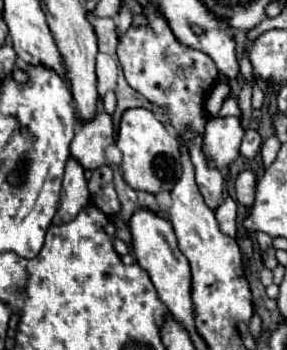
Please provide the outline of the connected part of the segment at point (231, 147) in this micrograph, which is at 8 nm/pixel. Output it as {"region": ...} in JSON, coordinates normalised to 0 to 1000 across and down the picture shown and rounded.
{"region":[[[819,331],[798,337],[728,337],[707,377],[707,434],[721,446],[721,469],[756,486],[784,486],[833,446],[833,411],[847,400],[854,371],[840,366],[840,343]]]}

